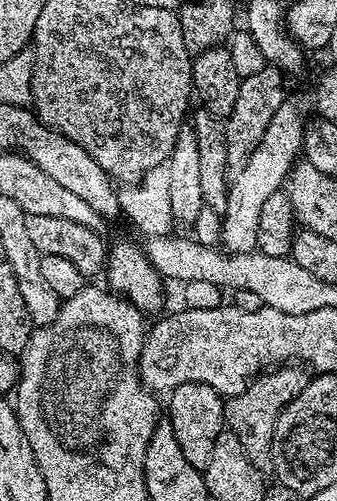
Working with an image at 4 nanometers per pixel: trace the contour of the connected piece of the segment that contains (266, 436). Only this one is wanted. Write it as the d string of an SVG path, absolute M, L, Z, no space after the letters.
M285 365L272 372L259 374L239 395L228 397L223 404L223 421L226 429L241 440L241 448L245 448L245 456L249 456L251 465L260 472L266 471L271 464L273 448L273 432L277 428L279 413L302 392L309 381L306 369Z

